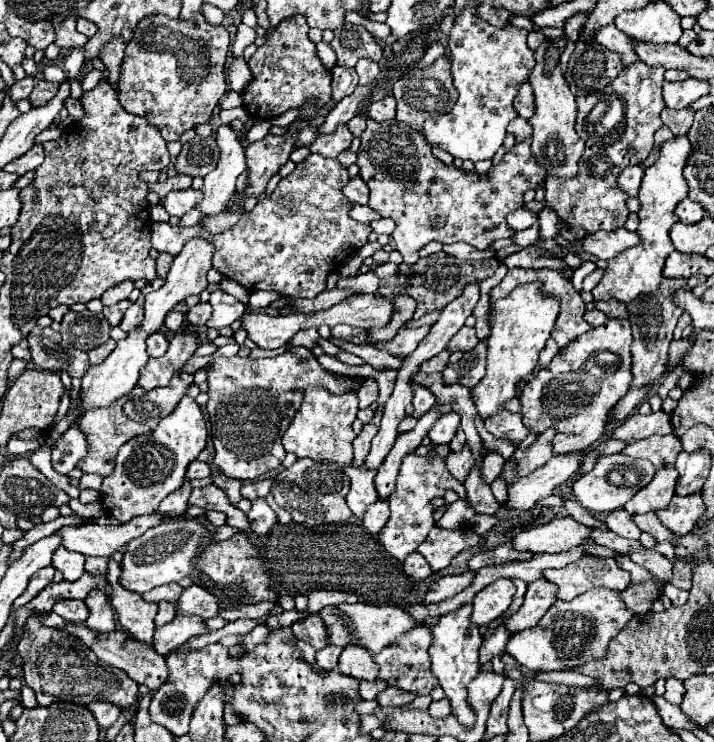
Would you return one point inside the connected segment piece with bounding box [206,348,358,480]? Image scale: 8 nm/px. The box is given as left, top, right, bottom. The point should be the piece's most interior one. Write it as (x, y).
(252, 402)

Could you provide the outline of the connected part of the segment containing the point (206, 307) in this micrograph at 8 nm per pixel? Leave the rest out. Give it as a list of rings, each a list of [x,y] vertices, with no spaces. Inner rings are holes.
[[[200,302],[200,304],[196,304],[194,308],[190,308],[190,312],[186,314],[186,318],[188,318],[188,322],[190,322],[192,326],[204,328],[204,322],[208,322],[210,314],[212,314],[212,306],[210,306],[208,302]]]

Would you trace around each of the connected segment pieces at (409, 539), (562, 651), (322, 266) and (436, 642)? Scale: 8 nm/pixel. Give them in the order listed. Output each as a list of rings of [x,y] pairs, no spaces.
[[[414,452],[404,456],[404,462],[400,466],[400,474],[396,478],[396,490],[390,494],[390,520],[386,522],[384,530],[378,532],[380,544],[398,560],[404,560],[408,554],[412,554],[428,536],[432,526],[436,524],[432,514],[432,500],[442,498],[448,490],[458,492],[460,500],[466,498],[466,488],[462,482],[458,482],[446,468],[446,460],[442,456],[418,456]]]
[[[588,590],[570,602],[556,600],[534,628],[510,636],[506,652],[532,670],[552,672],[564,666],[582,666],[590,660],[604,658],[608,642],[618,636],[630,618],[632,614],[620,602],[620,592]]]
[[[310,154],[306,160],[298,162],[296,170],[286,178],[282,178],[276,190],[264,200],[260,200],[252,208],[252,212],[244,210],[240,220],[226,232],[210,234],[200,224],[192,228],[180,228],[180,226],[170,226],[166,222],[160,222],[152,226],[152,246],[158,252],[168,252],[176,256],[180,254],[180,250],[190,238],[204,238],[214,244],[212,268],[216,268],[222,276],[236,280],[246,290],[270,290],[270,292],[278,292],[280,296],[314,298],[326,288],[328,274],[336,272],[338,264],[346,256],[360,250],[368,242],[368,236],[372,234],[370,224],[356,222],[348,214],[352,204],[342,194],[342,188],[346,186],[348,180],[350,180],[348,170],[338,160],[326,160],[320,154]]]
[[[464,604],[458,610],[440,616],[438,624],[432,628],[432,644],[428,650],[428,654],[432,658],[432,674],[438,678],[442,690],[450,698],[452,714],[456,714],[456,718],[464,726],[472,726],[472,722],[476,718],[476,716],[472,716],[472,708],[466,702],[466,684],[472,678],[476,678],[476,674],[480,672],[478,648],[482,644],[482,636],[478,634],[478,628],[472,626],[470,614],[472,614],[472,606]]]

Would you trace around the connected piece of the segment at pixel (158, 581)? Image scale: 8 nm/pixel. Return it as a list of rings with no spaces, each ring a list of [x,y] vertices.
[[[188,518],[164,520],[162,524],[146,530],[140,538],[134,538],[132,542],[128,542],[128,548],[120,562],[120,568],[122,568],[118,578],[120,586],[136,594],[146,594],[156,586],[180,582],[190,574],[192,558],[198,554],[200,546],[204,546],[206,538],[208,538],[208,530],[196,520],[188,520]]]

